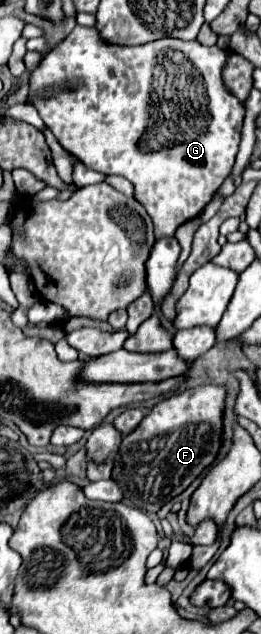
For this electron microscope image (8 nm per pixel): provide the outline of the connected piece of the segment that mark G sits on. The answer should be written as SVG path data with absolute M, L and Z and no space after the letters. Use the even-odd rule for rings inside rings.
M75 26L73 32L55 48L51 50L43 62L31 72L29 78L29 96L27 100L37 108L41 120L51 128L51 132L55 134L55 138L59 140L59 144L73 154L75 158L79 158L87 168L95 170L95 172L103 172L103 174L119 174L123 178L127 178L133 186L135 186L135 198L145 206L145 210L149 212L149 216L153 218L155 224L155 236L161 238L163 234L175 234L177 226L181 226L183 222L195 218L201 214L201 210L207 206L207 202L211 200L211 196L215 194L215 190L221 186L221 182L229 176L231 166L235 162L237 150L239 150L239 138L241 138L241 124L245 118L245 108L243 102L233 96L229 92L229 88L223 82L223 68L229 60L229 56L233 54L231 50L223 50L219 46L203 46L197 40L179 40L179 38L161 38L141 46L133 46L133 52L129 52L129 46L119 46L119 44L109 44L105 40L99 38L101 34L95 28L83 28L83 26ZM127 52L129 52L129 68L113 68L113 60L127 60ZM57 86L67 86L74 90L59 90L51 96L43 96L43 90L49 92L49 88L57 88Z

